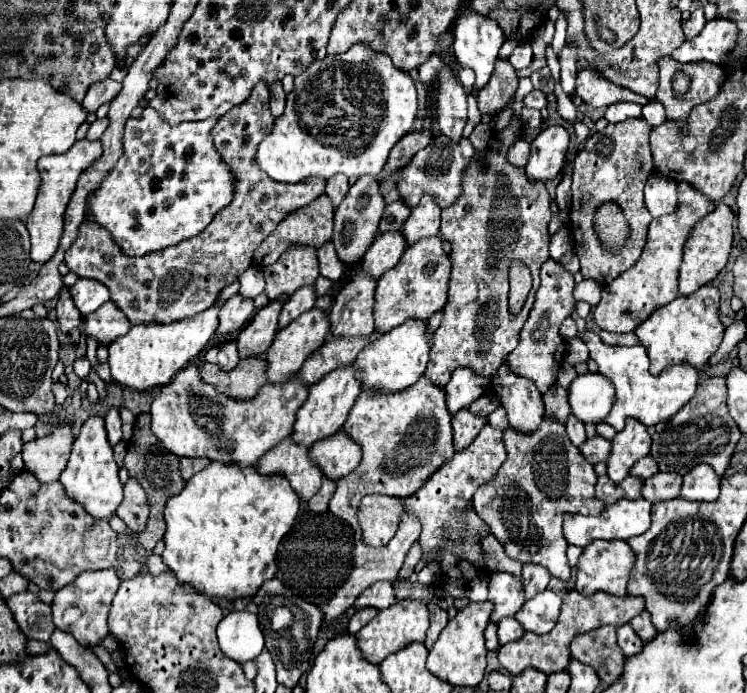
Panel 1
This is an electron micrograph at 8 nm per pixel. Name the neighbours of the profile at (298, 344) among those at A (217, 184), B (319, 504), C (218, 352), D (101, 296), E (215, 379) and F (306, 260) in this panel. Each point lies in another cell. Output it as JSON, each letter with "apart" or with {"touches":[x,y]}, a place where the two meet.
{"A":"apart","B":"apart","C":"apart","D":"apart","E":{"touches":[266,369]},"F":"apart"}

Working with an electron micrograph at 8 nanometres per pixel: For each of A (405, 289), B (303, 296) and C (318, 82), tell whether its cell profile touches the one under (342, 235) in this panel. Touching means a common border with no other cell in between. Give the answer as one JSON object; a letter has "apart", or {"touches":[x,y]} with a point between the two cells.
{"A":"apart","B":"apart","C":{"touches":[368,176]}}

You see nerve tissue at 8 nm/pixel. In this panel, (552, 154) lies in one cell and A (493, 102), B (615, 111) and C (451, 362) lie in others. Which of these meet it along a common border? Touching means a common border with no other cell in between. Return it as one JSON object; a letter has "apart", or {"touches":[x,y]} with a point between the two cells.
{"A":"apart","B":"apart","C":{"touches":[531,180]}}

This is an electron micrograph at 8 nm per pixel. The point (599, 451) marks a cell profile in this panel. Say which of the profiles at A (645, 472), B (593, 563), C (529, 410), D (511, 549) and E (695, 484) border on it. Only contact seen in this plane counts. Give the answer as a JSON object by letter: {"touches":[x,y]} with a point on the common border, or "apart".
{"A":"apart","B":"apart","C":"apart","D":{"touches":[584,457]},"E":"apart"}

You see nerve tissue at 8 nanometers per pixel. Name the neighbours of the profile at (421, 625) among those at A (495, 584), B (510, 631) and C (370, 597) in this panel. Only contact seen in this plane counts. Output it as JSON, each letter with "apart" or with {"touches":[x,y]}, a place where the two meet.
{"A":"apart","B":"apart","C":{"touches":[388,607]}}

